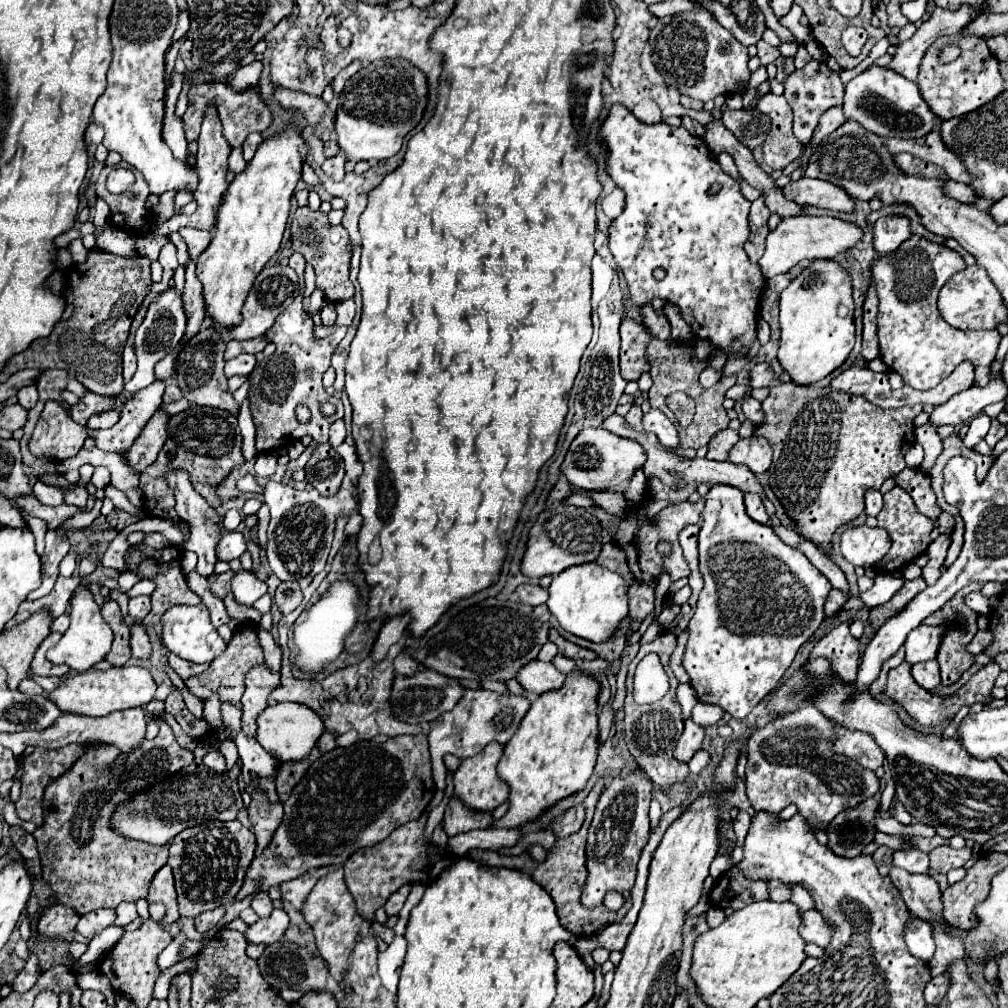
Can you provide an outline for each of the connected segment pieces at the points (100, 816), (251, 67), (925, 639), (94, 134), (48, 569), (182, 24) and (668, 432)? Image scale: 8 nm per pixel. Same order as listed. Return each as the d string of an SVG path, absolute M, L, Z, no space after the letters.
M160 720L158 736L144 740L138 752L128 754L126 768L118 776L110 776L110 764L118 754L120 750L110 744L96 744L64 776L48 784L42 798L44 822L32 834L42 858L42 880L52 888L52 906L64 904L80 916L98 908L116 908L124 900L146 898L150 880L168 860L168 846L152 846L114 834L110 814L118 800L132 798L148 784L164 780L194 762L194 754L176 744L166 720Z
M252 62L248 66L242 66L236 70L236 74L232 76L232 88L234 90L246 90L246 88L252 88L258 84L260 80L260 74L262 74L262 62Z
M920 624L918 628L914 628L906 642L904 642L904 650L906 650L906 662L908 664L918 664L918 662L926 662L932 660L938 652L938 644L940 644L940 636L942 636L942 626L924 626Z
M90 124L88 128L86 128L86 134L84 134L84 142L86 142L86 146L90 146L90 144L100 144L102 142L102 138L104 138L104 130L102 130L102 126L98 126L98 124Z
M48 530L46 534L46 550L42 556L42 586L34 592L30 592L28 600L38 600L54 588L54 582L58 578L58 564L60 560L70 552L70 542L64 538L62 530Z
M188 10L181 11L178 17L176 30L172 37L172 44L176 43L190 28L190 13Z
M650 410L642 416L642 424L644 424L644 430L648 432L654 432L660 440L662 446L666 448L674 448L678 446L678 432L676 432L676 426L668 420L668 416L660 410Z

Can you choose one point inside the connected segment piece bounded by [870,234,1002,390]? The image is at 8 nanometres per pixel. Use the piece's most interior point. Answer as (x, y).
(915, 341)

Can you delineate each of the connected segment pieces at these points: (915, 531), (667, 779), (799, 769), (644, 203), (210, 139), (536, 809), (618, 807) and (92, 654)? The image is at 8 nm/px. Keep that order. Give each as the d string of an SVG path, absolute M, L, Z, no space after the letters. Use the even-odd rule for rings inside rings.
M894 486L890 492L886 492L884 494L884 508L880 510L880 514L876 518L878 518L878 526L886 528L888 536L892 540L892 546L890 546L888 554L876 564L876 570L886 572L886 574L900 572L910 562L914 562L920 554L926 552L926 548L930 544L930 532L934 528L934 522L930 518L922 516L918 512L918 508L914 508L914 500L906 490L902 490L900 486Z
M664 630L662 636L658 636L654 641L640 646L638 653L628 666L626 678L626 702L624 702L624 742L630 750L630 754L636 758L638 766L660 786L670 786L674 782L682 782L690 770L688 764L682 764L680 760L674 758L674 746L676 746L676 738L680 736L680 732L684 730L684 722L682 722L682 708L676 702L676 688L678 688L678 680L672 674L672 670L668 670L668 658L672 654L676 646L676 634L670 630ZM655 652L660 654L662 666L666 670L666 674L670 676L670 692L656 702L656 706L638 706L632 700L633 676L635 669L646 654Z
M806 706L802 712L770 720L750 736L746 792L754 810L778 814L788 804L796 804L798 814L806 818L812 832L826 832L836 814L880 790L880 782L872 770L846 760L846 756L834 756L826 748L826 732L830 732L830 720L816 706Z
M620 104L612 106L608 118L604 120L602 136L606 138L606 146L610 150L606 170L616 186L626 194L626 208L608 230L608 248L626 278L630 300L634 306L642 308L654 298L662 298L678 306L682 318L700 340L728 352L728 358L744 356L756 340L760 312L758 304L764 294L766 278L758 264L744 252L744 244L750 238L750 202L742 196L736 180L720 168L706 142L692 136L684 126L674 128L664 122L648 126ZM714 182L722 184L722 188L716 194L710 194L710 186ZM658 266L666 270L664 280L654 280L652 276L652 270ZM736 342L742 348L732 352Z
M214 108L206 110L204 116L204 124L202 124L202 132L198 138L198 154L196 154L196 172L198 172L198 188L196 188L196 202L198 202L198 210L196 214L190 216L180 216L180 218L170 218L164 224L158 224L154 228L156 234L172 234L176 232L180 226L190 226L190 228L204 228L204 230L212 230L216 224L216 214L218 214L218 206L222 202L222 196L228 188L226 182L226 172L228 172L228 154L230 154L230 144L226 142L226 138L222 136L222 126L220 120L216 116Z
M572 670L566 676L566 684L558 690L544 692L538 696L526 716L520 722L518 732L504 748L504 756L498 762L498 776L504 776L504 782L510 786L510 810L504 818L494 820L492 828L516 828L528 820L538 818L548 806L556 804L558 800L582 790L592 776L596 758L598 758L598 694L600 682L582 670Z
M630 774L628 778L614 778L612 784L600 794L586 842L588 878L580 896L580 902L586 908L602 906L604 896L610 890L622 894L634 886L638 856L646 846L650 832L650 822L648 822L648 806L652 800L650 792L652 786L648 778Z
M78 584L78 588L74 590L74 596L70 598L70 606L72 606L70 628L66 630L62 640L52 650L48 650L48 660L54 664L68 664L70 668L84 672L106 656L106 650L110 650L110 644L112 644L112 632L110 632L110 626L102 620L100 606L96 604L88 584Z

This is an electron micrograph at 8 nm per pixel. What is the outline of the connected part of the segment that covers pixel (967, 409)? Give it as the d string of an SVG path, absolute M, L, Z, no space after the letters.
M994 360L992 364L992 380L984 388L968 388L960 394L954 394L946 404L940 404L930 414L928 424L934 428L940 426L958 426L960 422L966 422L968 418L976 416L984 406L1002 402L1006 398L1006 384L1002 384L1002 378L998 376L1000 362Z

